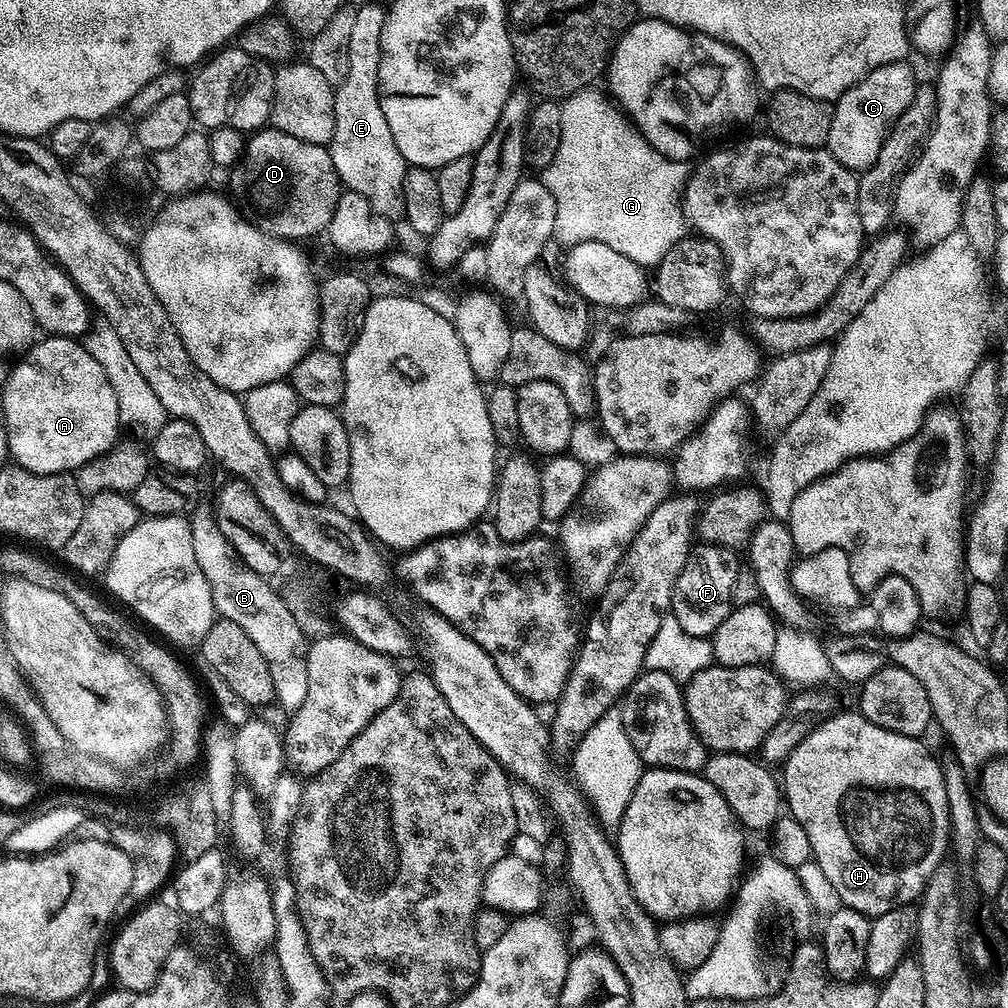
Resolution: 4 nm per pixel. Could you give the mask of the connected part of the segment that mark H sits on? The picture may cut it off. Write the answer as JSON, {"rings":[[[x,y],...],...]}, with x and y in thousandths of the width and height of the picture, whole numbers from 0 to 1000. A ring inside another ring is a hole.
{"rings":[[[834,704],[800,728],[776,759],[776,790],[785,811],[800,823],[805,852],[819,867],[828,892],[862,911],[912,894],[923,867],[938,856],[942,845],[943,817],[935,758],[921,747],[917,736],[867,720],[852,705]]]}

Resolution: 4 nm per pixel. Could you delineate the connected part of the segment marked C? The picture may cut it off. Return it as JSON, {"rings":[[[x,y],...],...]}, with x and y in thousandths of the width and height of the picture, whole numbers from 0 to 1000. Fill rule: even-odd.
{"rings":[[[892,60],[879,65],[871,65],[859,77],[855,77],[839,93],[828,100],[825,112],[827,121],[823,121],[820,149],[835,165],[846,171],[856,172],[858,167],[869,162],[871,153],[881,136],[881,130],[891,121],[891,117],[907,101],[907,93],[911,86],[909,71],[901,62]]]}

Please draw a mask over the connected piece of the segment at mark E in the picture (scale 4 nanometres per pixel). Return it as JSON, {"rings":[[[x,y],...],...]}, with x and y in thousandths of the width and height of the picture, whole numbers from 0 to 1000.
{"rings":[[[373,4],[353,8],[351,27],[347,38],[347,73],[343,81],[332,88],[331,133],[324,144],[331,169],[344,189],[359,192],[376,214],[393,220],[401,213],[401,173],[403,160],[383,125],[383,113],[377,104],[377,39],[382,9]]]}

